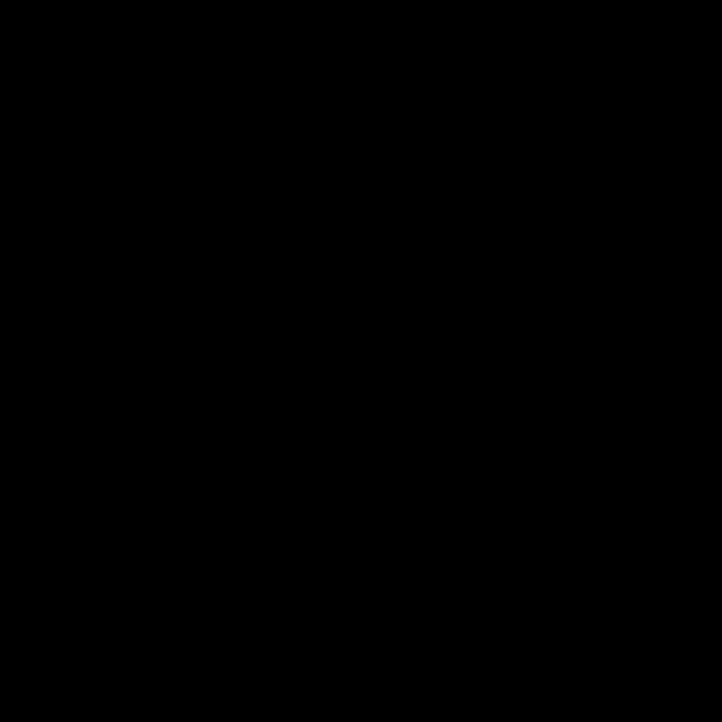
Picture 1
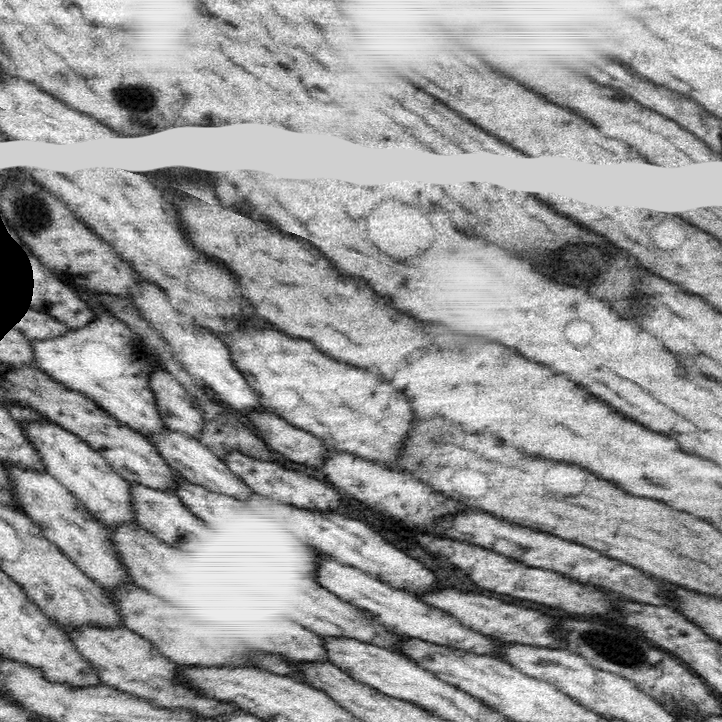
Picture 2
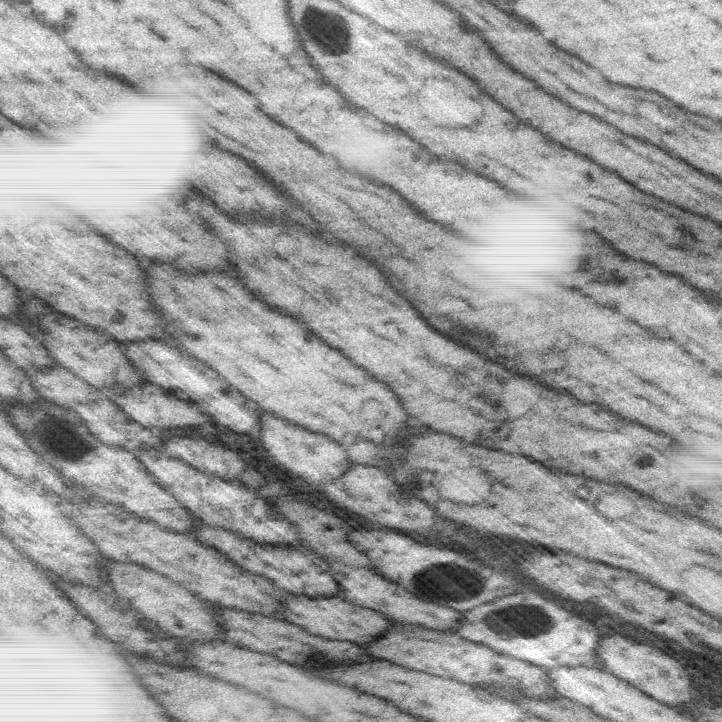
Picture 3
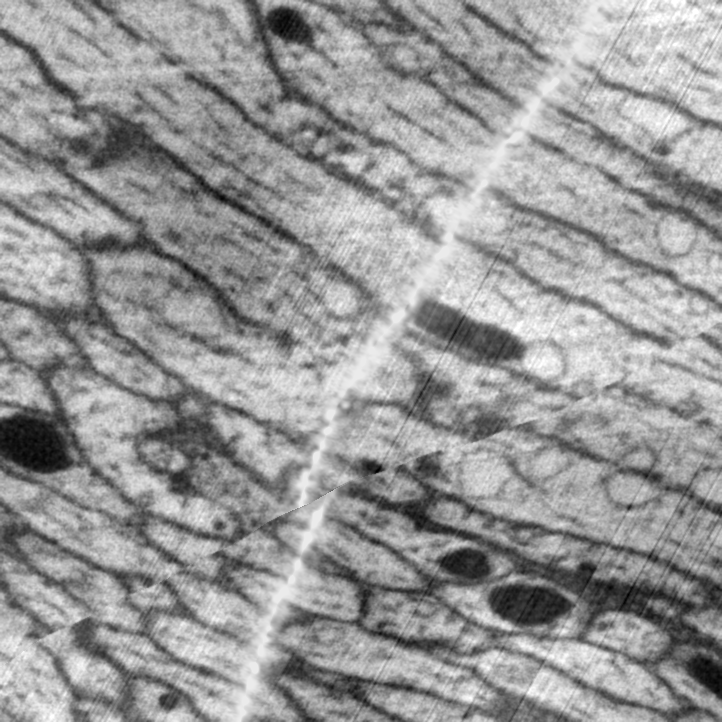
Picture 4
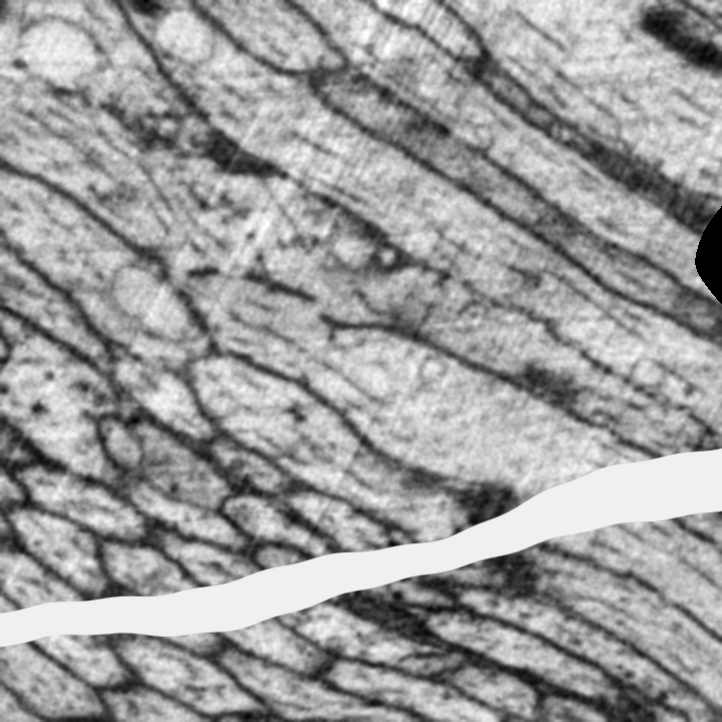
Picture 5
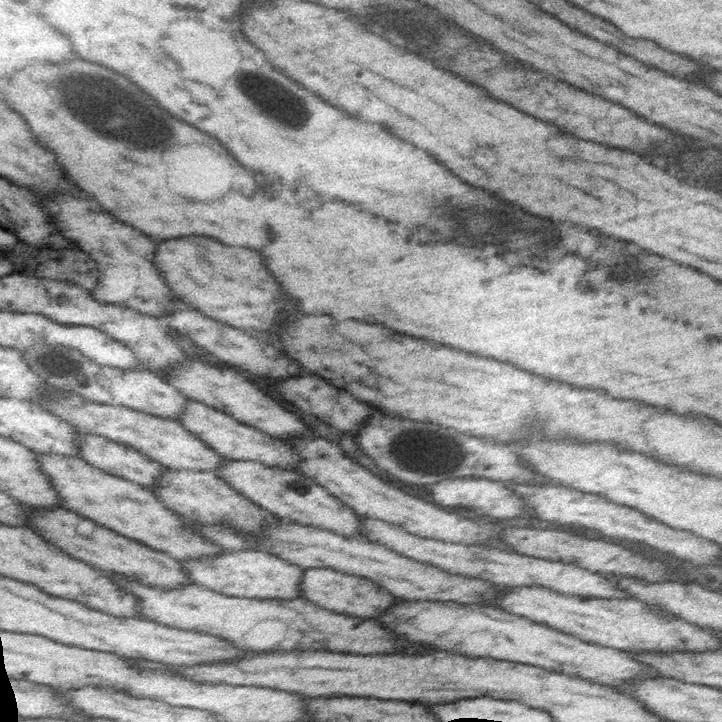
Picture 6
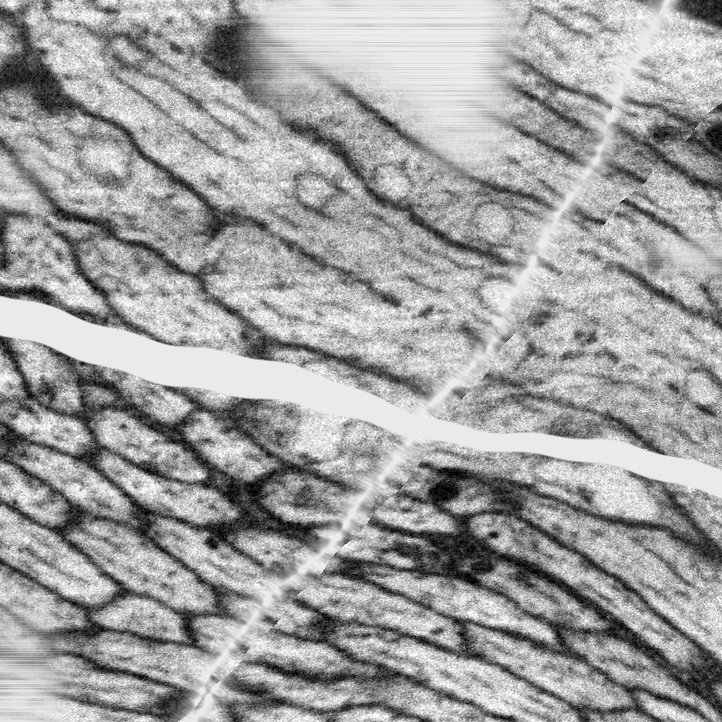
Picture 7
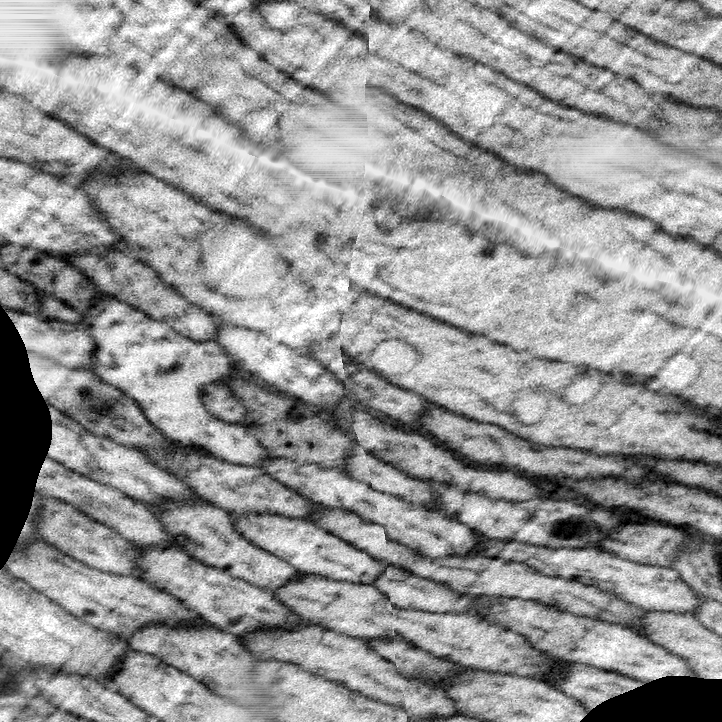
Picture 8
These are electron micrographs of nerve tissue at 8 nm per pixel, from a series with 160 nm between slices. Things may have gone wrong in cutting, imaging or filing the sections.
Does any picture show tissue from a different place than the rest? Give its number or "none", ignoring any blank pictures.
none

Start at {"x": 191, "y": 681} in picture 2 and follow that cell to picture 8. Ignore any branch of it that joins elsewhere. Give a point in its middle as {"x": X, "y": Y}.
{"x": 528, "y": 706}

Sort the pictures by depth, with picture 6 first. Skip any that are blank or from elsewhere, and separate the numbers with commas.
6, 7, 2, 5, 8, 4, 3

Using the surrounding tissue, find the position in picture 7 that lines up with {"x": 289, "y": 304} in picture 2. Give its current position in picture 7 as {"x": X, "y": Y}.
{"x": 179, "y": 248}

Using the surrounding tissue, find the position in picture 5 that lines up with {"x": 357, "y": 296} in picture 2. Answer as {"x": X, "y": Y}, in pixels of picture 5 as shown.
{"x": 283, "y": 303}

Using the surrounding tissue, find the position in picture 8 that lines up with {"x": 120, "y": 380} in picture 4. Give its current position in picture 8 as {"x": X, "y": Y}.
{"x": 190, "y": 342}

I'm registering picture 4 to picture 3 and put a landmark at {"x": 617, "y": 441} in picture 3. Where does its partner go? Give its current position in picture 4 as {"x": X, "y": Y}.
{"x": 635, "y": 426}

